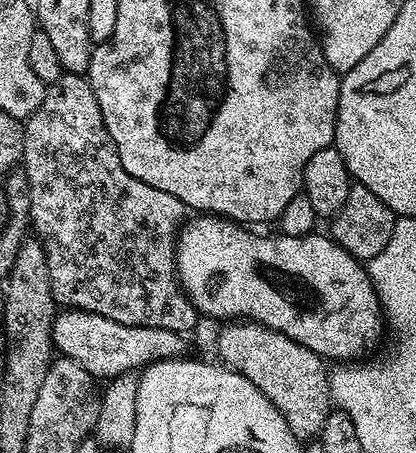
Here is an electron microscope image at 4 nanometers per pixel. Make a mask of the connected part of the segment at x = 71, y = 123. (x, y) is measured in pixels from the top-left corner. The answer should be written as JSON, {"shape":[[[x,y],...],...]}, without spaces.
{"shape":[[[82,74],[59,75],[58,80],[47,86],[45,100],[41,100],[41,108],[33,112],[25,120],[25,152],[21,169],[28,178],[28,198],[31,201],[30,225],[33,227],[34,237],[39,239],[45,248],[45,260],[49,264],[49,284],[56,303],[63,308],[88,310],[94,314],[105,316],[109,320],[117,320],[117,324],[130,326],[156,326],[169,328],[173,332],[186,335],[201,321],[201,315],[195,305],[187,298],[183,285],[179,282],[179,273],[175,271],[175,240],[180,226],[185,221],[185,207],[177,196],[169,196],[169,192],[161,192],[161,188],[153,188],[137,176],[129,176],[121,164],[121,156],[105,128],[105,120],[101,116],[101,104],[97,104],[97,96],[93,96],[91,83]]]}

